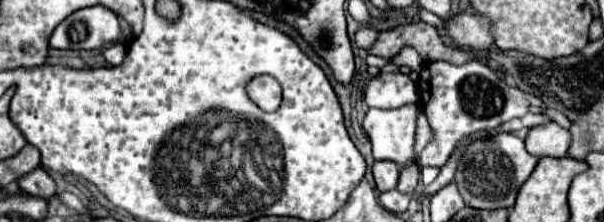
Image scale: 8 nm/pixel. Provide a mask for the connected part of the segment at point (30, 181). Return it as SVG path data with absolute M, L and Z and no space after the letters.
M28 173L18 183L26 193L30 193L34 197L50 199L56 193L56 183L52 181L52 177L48 173Z

